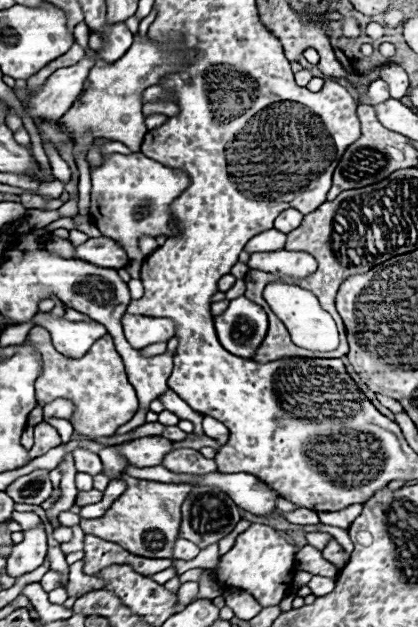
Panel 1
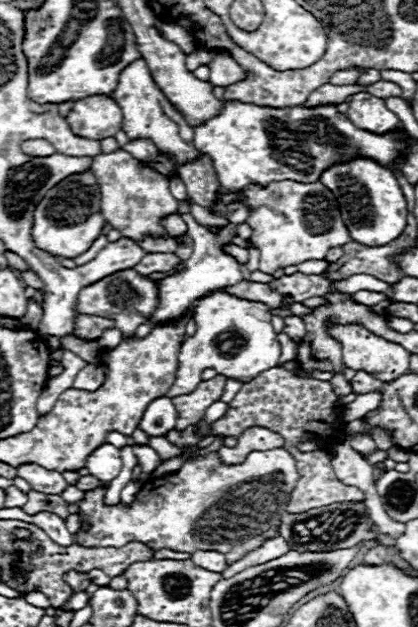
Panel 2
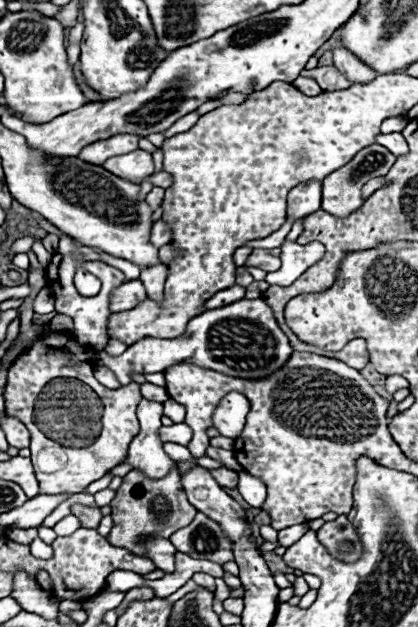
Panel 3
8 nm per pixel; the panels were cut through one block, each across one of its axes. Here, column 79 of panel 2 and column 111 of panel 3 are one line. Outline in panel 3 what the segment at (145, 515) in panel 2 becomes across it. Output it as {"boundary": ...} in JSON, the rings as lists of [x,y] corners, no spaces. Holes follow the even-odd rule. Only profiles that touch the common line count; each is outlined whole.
{"boundary":[[[176,466],[160,480],[150,480],[142,472],[130,470],[124,476],[124,484],[116,490],[116,498],[110,502],[110,506],[112,506],[114,528],[108,540],[122,548],[130,548],[130,552],[138,552],[138,556],[146,556],[142,552],[142,546],[138,544],[138,536],[142,536],[142,532],[158,532],[158,536],[170,538],[178,528],[190,524],[190,520],[194,520],[198,512],[186,500],[186,494],[180,484],[180,472]]]}

